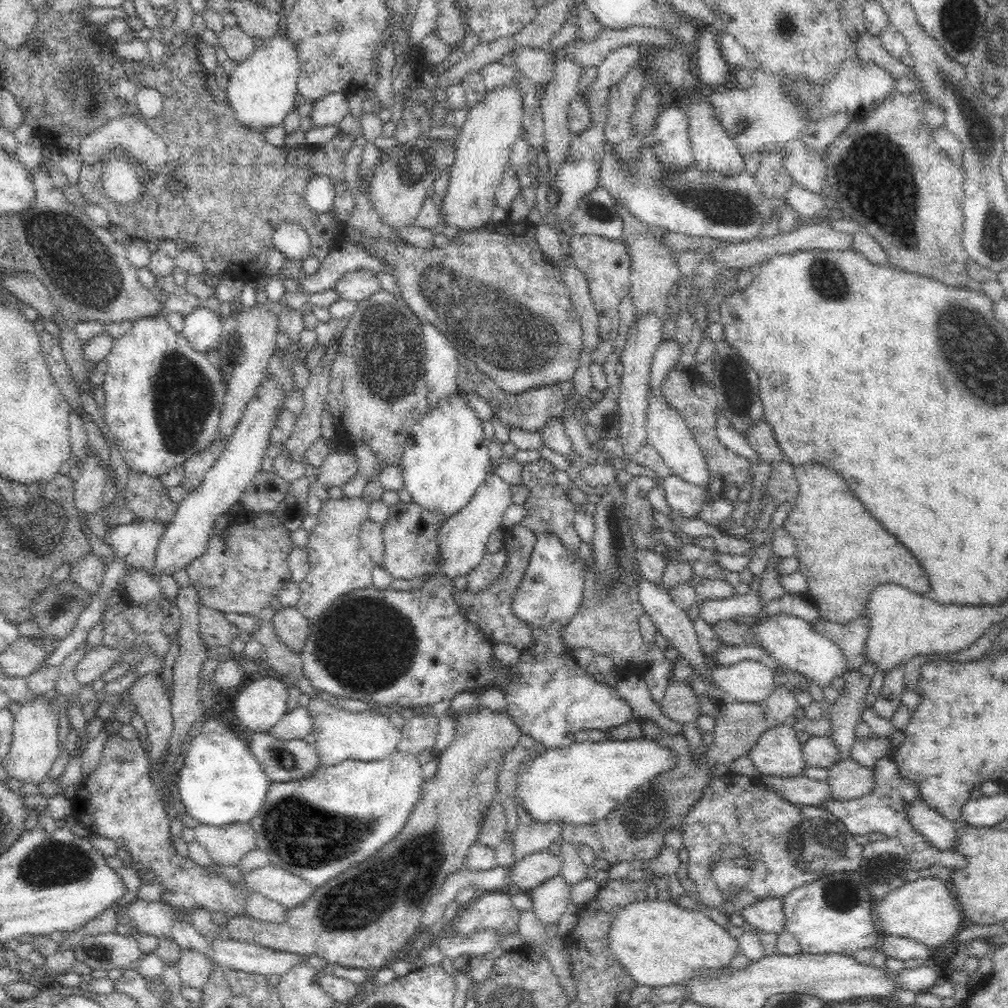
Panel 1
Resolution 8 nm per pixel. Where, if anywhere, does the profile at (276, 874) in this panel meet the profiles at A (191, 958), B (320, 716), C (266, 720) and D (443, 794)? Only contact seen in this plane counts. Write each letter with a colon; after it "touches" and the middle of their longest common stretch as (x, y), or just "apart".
A: apart
B: apart
C: apart
D: touches (304, 902)

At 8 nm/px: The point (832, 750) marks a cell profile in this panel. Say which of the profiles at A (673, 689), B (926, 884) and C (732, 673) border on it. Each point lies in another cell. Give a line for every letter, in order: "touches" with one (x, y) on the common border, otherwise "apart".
A: apart
B: apart
C: apart

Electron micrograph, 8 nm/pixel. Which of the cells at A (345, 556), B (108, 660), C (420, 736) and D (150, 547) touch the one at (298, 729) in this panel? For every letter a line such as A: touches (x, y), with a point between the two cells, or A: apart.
A: apart
B: apart
C: apart
D: apart

